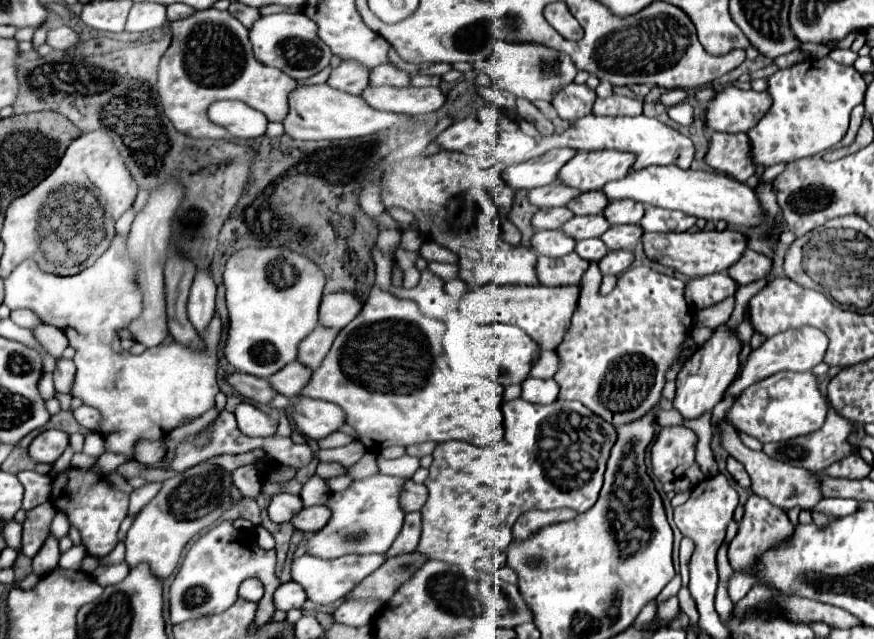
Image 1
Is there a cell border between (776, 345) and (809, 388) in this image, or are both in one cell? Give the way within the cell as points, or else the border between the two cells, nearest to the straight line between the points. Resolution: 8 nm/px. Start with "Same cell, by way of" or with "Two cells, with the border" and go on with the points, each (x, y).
Two cells, with the border (773, 375), (778, 374), (782, 371), (811, 371)

